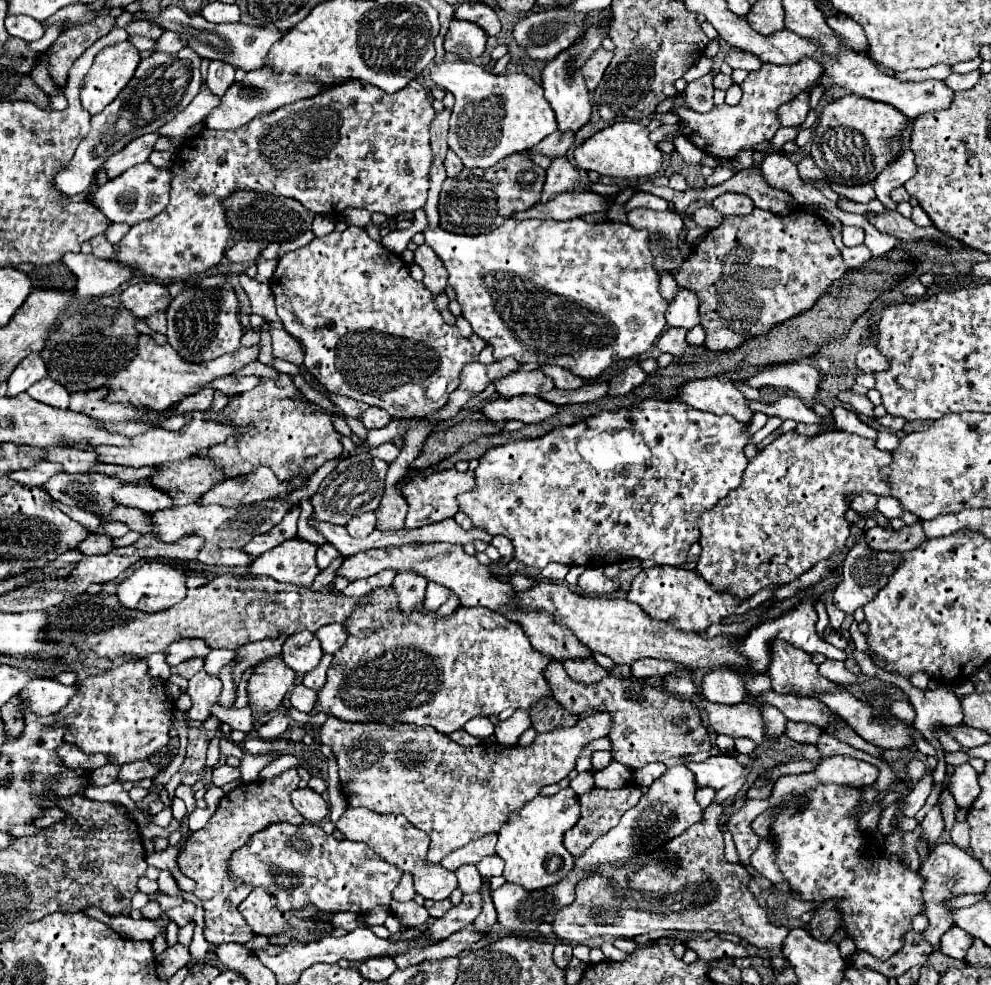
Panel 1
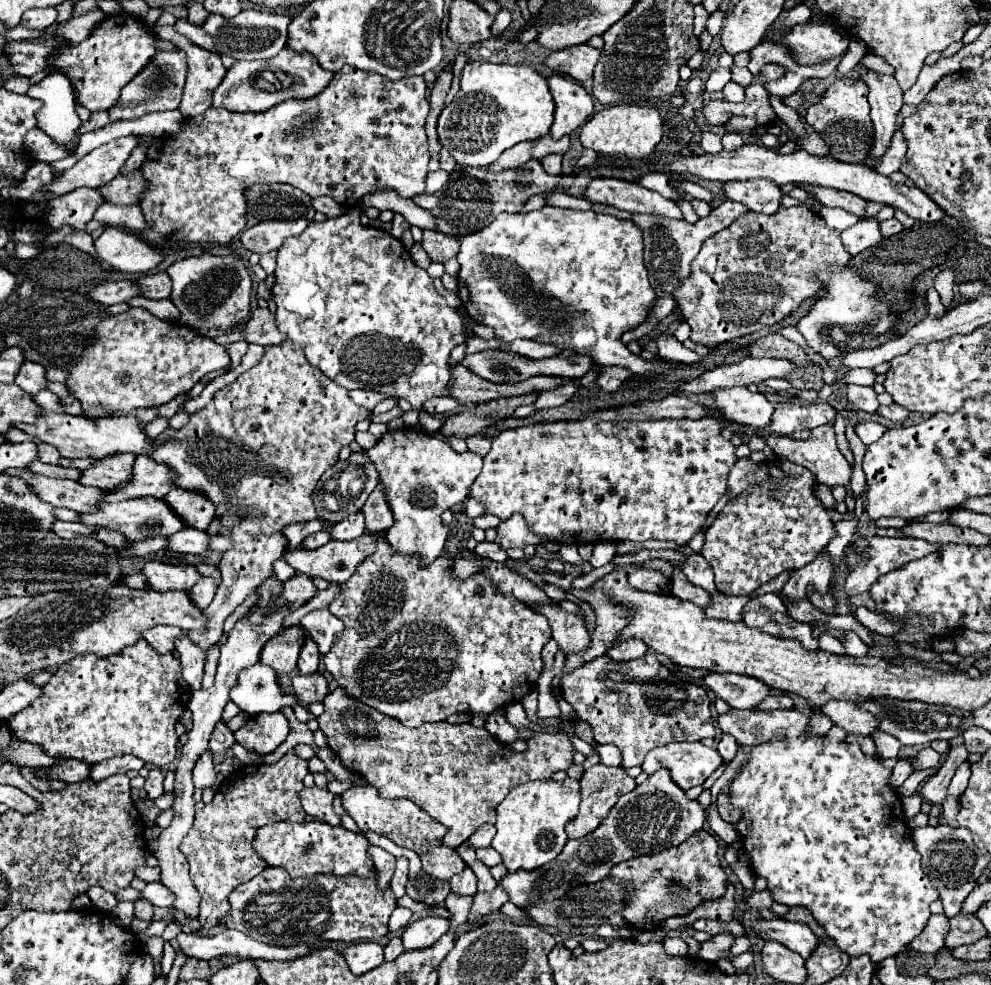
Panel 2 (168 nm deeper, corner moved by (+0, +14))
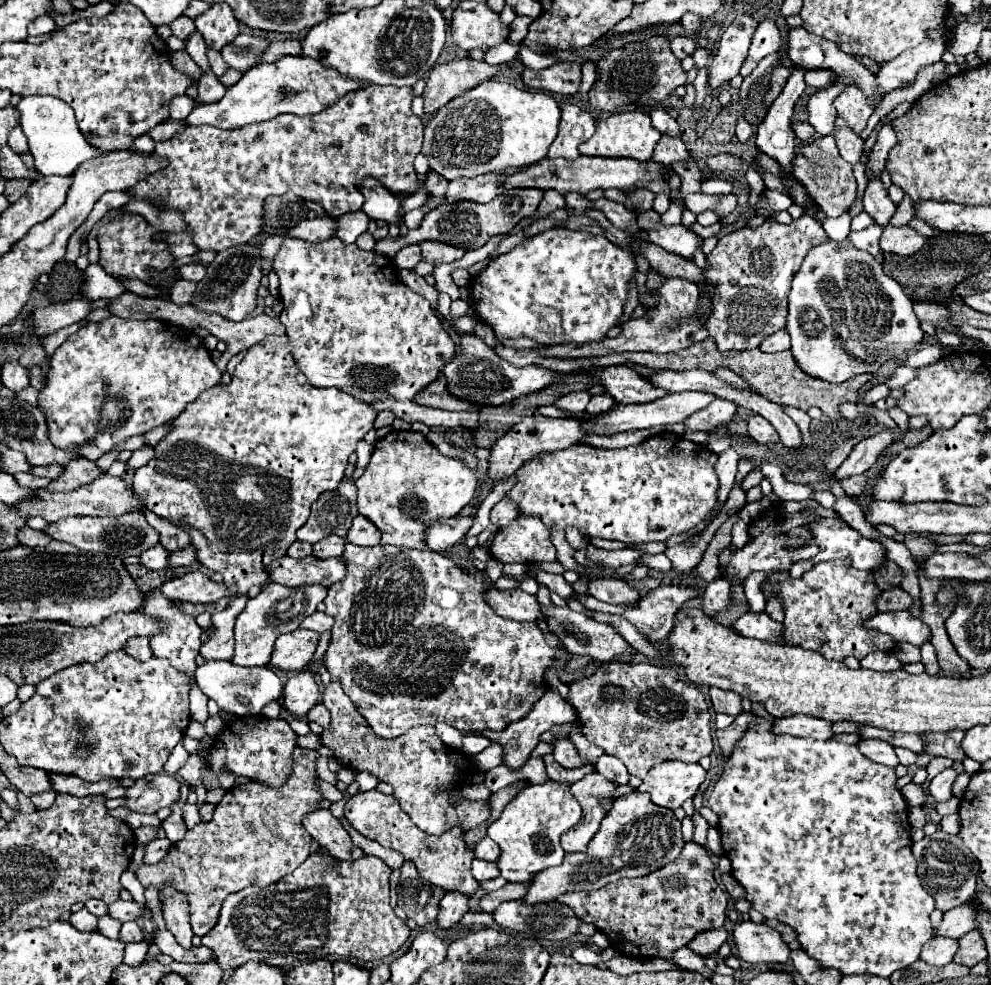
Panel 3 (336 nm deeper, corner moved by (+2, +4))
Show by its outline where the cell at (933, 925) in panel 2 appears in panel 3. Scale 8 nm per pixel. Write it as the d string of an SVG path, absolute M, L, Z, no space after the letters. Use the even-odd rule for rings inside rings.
M932 936L920 954L920 960L932 964L932 966L946 966L952 962L954 954L958 952L958 942L952 938L942 938L942 936Z

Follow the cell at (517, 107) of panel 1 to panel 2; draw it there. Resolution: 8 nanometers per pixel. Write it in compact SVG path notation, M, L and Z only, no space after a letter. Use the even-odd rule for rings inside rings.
M466 62L460 74L460 90L438 118L438 136L456 158L456 168L488 166L504 150L524 140L548 134L554 100L548 82L530 66Z

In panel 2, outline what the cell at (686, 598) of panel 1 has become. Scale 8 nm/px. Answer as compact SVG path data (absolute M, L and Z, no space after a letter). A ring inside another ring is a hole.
M638 568L638 570L632 570L632 572L628 574L628 584L634 586L636 590L656 592L656 594L666 594L666 592L670 592L672 578L666 576L666 574L662 574L660 570Z

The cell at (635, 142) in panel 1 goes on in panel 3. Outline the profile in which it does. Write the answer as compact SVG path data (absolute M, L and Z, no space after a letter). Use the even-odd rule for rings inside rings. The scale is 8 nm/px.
M634 110L634 112L614 114L614 116L608 116L604 120L598 120L594 136L580 144L580 154L584 154L584 156L604 156L604 158L650 160L658 140L660 140L660 132L652 126L650 116L646 112Z

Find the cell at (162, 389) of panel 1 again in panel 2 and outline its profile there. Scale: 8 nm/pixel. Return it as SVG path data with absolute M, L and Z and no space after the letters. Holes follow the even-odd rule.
M132 308L124 314L102 320L96 326L96 338L98 340L84 352L84 356L68 366L68 388L82 402L86 412L84 416L88 418L100 418L112 412L128 412L134 408L162 406L174 396L188 392L206 374L224 370L230 364L230 354L222 344L192 332L178 320L160 320L144 308Z

